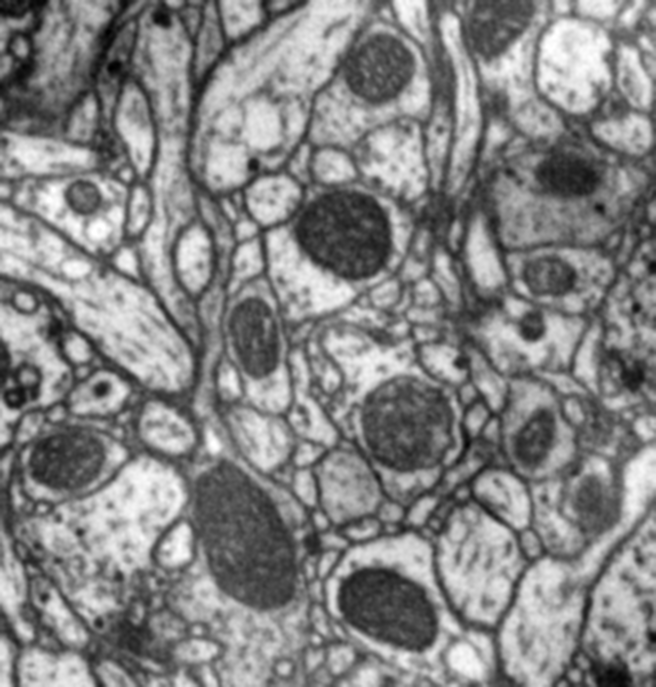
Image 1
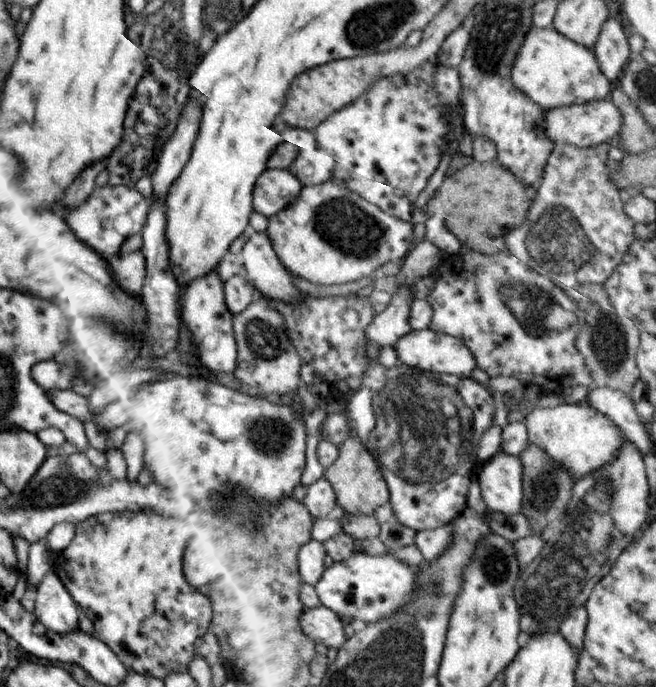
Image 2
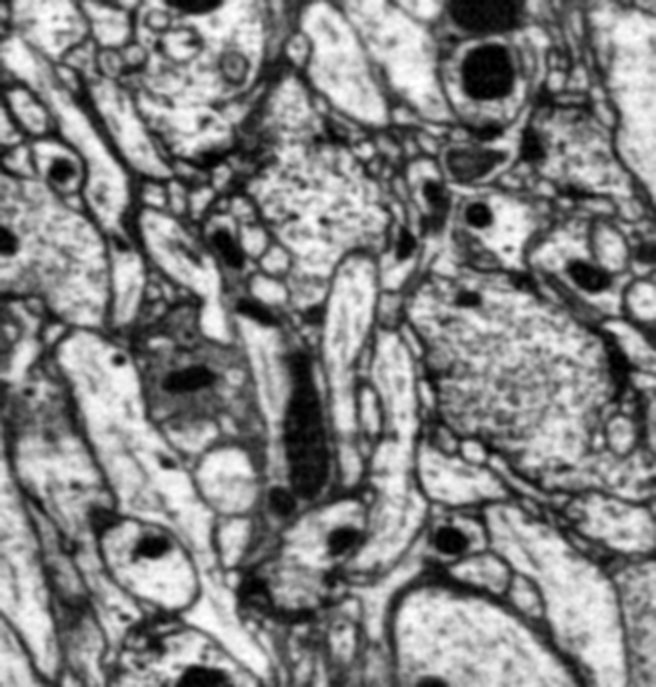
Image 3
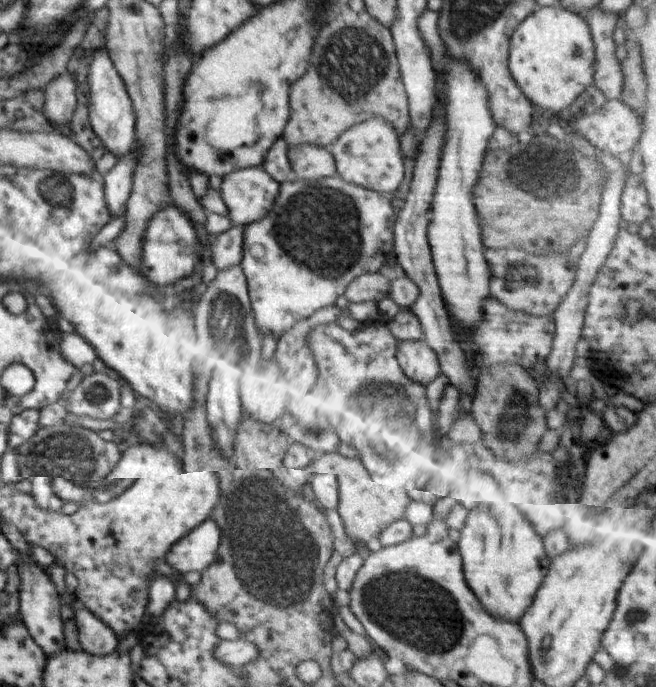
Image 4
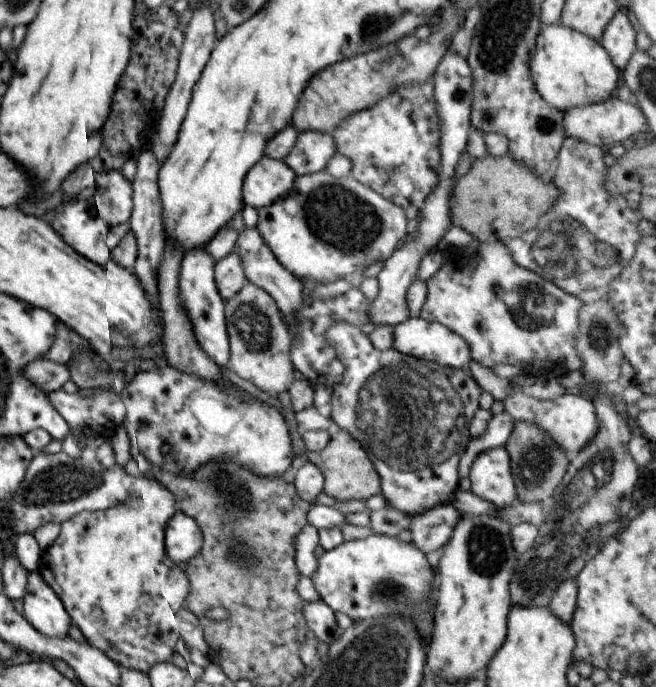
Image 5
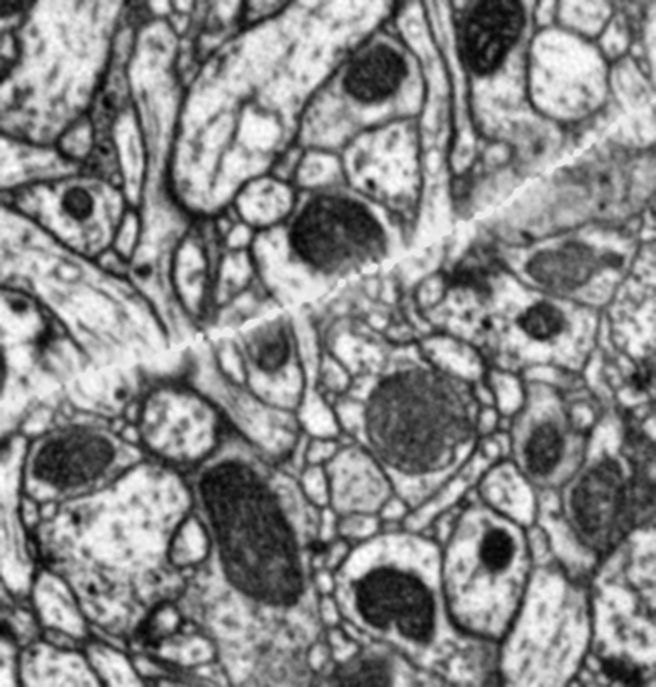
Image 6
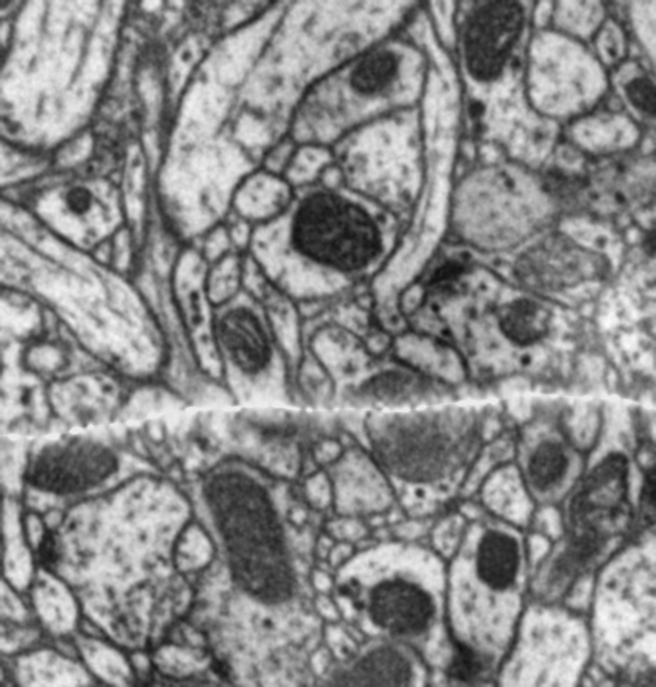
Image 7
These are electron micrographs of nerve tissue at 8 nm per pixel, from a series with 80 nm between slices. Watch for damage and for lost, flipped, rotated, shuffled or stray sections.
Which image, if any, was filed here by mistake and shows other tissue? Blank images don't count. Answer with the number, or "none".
3

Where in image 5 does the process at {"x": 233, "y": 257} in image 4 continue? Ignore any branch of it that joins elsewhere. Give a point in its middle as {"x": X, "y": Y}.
{"x": 230, "y": 278}

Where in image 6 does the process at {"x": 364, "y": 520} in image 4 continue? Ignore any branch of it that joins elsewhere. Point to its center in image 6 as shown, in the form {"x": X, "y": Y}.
{"x": 358, "y": 485}

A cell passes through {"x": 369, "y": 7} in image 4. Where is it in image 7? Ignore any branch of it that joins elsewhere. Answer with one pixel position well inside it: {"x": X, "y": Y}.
{"x": 442, "y": 104}

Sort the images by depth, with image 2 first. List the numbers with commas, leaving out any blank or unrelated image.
2, 5, 7, 6, 1, 4

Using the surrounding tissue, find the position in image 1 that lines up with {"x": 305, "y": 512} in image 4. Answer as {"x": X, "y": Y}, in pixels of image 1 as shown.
{"x": 281, "y": 508}

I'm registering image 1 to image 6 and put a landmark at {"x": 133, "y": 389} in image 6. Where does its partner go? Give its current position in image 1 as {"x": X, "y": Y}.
{"x": 126, "y": 395}

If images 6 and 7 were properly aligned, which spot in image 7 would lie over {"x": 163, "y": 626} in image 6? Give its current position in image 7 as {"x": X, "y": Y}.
{"x": 165, "y": 630}

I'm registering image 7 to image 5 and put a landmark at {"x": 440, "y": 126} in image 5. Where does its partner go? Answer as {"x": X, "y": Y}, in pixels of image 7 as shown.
{"x": 432, "y": 138}

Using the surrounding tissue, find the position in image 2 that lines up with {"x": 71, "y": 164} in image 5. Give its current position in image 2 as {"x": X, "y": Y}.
{"x": 76, "y": 151}

